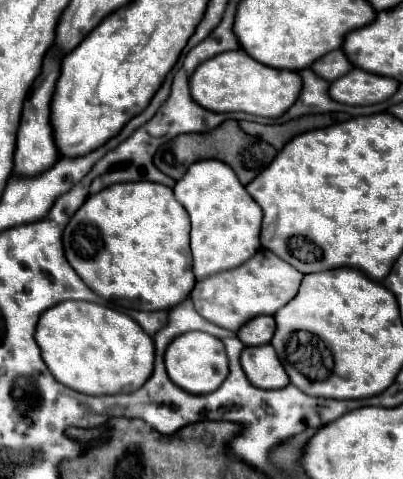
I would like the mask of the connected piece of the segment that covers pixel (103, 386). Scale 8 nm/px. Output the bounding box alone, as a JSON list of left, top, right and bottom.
[36,301,154,395]

